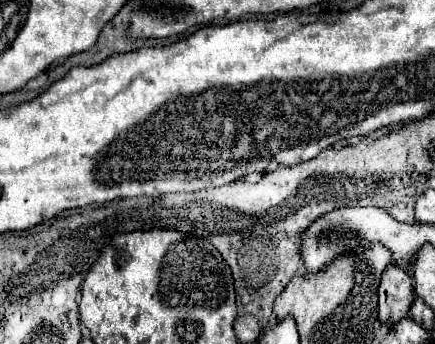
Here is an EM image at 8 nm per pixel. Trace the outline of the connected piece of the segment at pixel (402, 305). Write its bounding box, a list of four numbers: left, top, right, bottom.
[379,267,415,327]

